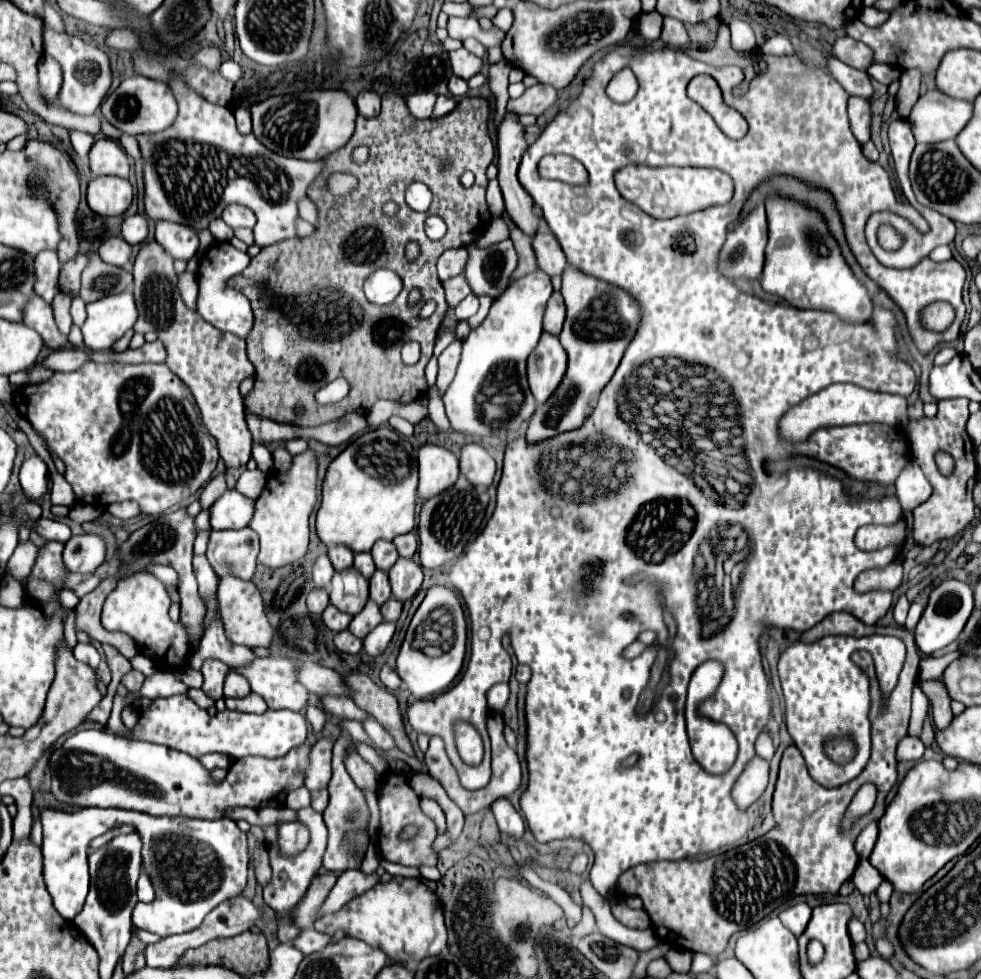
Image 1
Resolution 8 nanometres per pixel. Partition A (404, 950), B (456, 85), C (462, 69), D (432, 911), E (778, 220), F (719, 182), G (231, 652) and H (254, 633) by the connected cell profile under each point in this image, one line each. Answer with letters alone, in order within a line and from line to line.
A D
B
C
E
F
G
H

